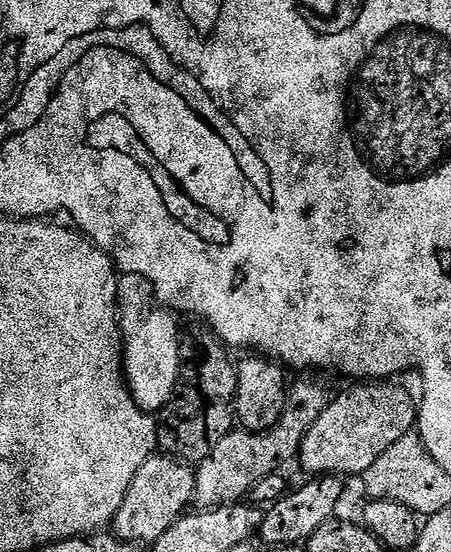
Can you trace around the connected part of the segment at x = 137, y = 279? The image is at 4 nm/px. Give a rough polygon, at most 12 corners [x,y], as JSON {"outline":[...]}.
{"outline":[[143,274],[118,279],[125,383],[160,413],[181,380],[178,317]]}

